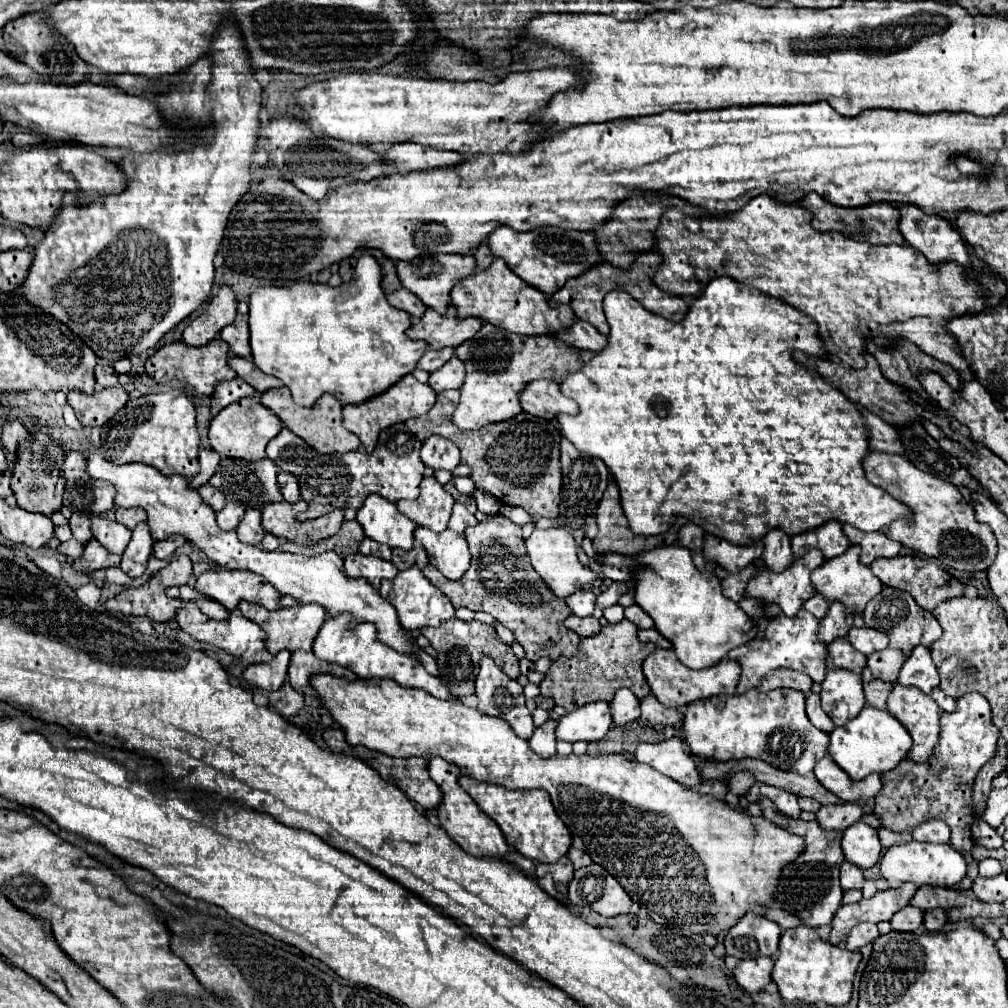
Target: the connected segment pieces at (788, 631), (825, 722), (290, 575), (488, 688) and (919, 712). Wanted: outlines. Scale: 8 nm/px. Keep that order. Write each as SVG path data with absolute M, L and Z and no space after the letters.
M804 608L792 618L778 614L768 622L762 638L754 638L752 642L748 642L736 650L730 650L728 658L736 660L742 668L742 676L740 676L740 684L738 684L736 692L742 694L742 692L748 692L750 688L756 688L762 676L766 676L768 672L778 670L778 668L792 668L792 670L804 672L812 680L824 678L826 644L818 640L818 624L820 624L820 620L814 618L810 612L804 612Z
M808 694L806 696L806 714L808 714L808 718L810 718L810 722L818 728L818 730L822 730L822 732L826 732L826 734L830 734L836 726L834 726L834 722L826 716L826 712L820 708L820 696L818 694Z
M78 446L78 450L88 460L88 474L92 478L106 480L116 486L116 506L120 508L144 508L148 512L148 526L152 532L152 538L166 540L172 534L182 534L190 542L194 542L204 554L226 570L248 570L254 574L264 576L282 596L292 596L300 604L320 604L326 608L328 616L338 616L342 612L350 612L354 620L370 622L376 626L378 640L388 644L390 648L416 656L418 646L412 642L412 638L404 632L396 618L394 606L384 600L378 590L366 582L364 578L350 578L344 572L344 560L336 552L324 552L318 556L302 556L302 554L290 554L290 552L266 552L260 546L250 546L238 540L236 530L220 530L216 524L216 514L206 502L200 498L196 490L192 490L184 476L164 476L152 466L146 464L124 464L116 466L104 460L96 446Z
M484 656L480 662L480 672L476 678L476 698L478 698L478 708L482 714L498 716L498 718L506 720L520 738L530 740L530 736L534 732L534 724L532 724L532 716L526 708L524 688L516 680L502 674L502 670L494 664L494 660L490 660L490 656Z
M894 684L886 710L896 716L896 720L908 730L914 740L908 758L914 762L926 762L940 736L938 718L942 710L938 704L918 688Z

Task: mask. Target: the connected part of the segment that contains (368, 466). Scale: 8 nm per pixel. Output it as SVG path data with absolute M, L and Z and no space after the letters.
M394 424L380 432L378 446L372 454L366 452L348 452L348 454L330 454L322 456L316 466L304 468L298 476L300 496L306 500L308 510L300 514L300 520L314 520L332 512L334 508L360 508L370 494L378 494L388 502L398 502L402 498L414 500L420 492L420 480L424 464L420 460L422 442L406 428L406 424Z

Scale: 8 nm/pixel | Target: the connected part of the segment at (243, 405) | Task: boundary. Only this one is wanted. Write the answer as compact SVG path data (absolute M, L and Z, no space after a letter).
M244 398L240 402L230 404L218 416L212 418L208 438L210 438L212 450L216 450L220 456L256 462L256 460L266 458L266 452L264 452L266 444L274 436L278 436L280 430L282 430L282 422L278 420L276 414L266 410L256 398Z

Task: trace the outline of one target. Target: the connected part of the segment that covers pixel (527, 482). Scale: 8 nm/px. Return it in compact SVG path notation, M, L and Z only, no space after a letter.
M522 412L510 420L484 426L478 432L458 432L454 434L452 442L462 452L462 464L472 468L472 480L476 488L492 494L500 504L524 508L532 520L558 516L562 470L560 432L556 422Z

